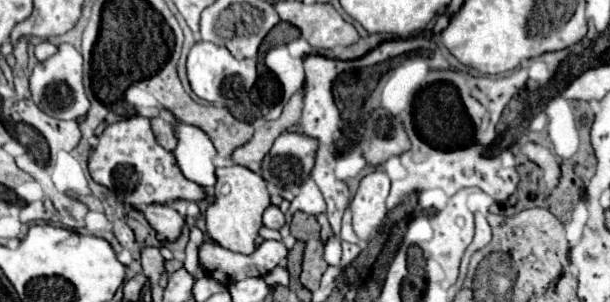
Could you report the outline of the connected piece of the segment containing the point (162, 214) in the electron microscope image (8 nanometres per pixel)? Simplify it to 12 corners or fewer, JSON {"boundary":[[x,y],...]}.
{"boundary":[[170,205],[142,209],[158,237],[178,239],[184,217]]}

